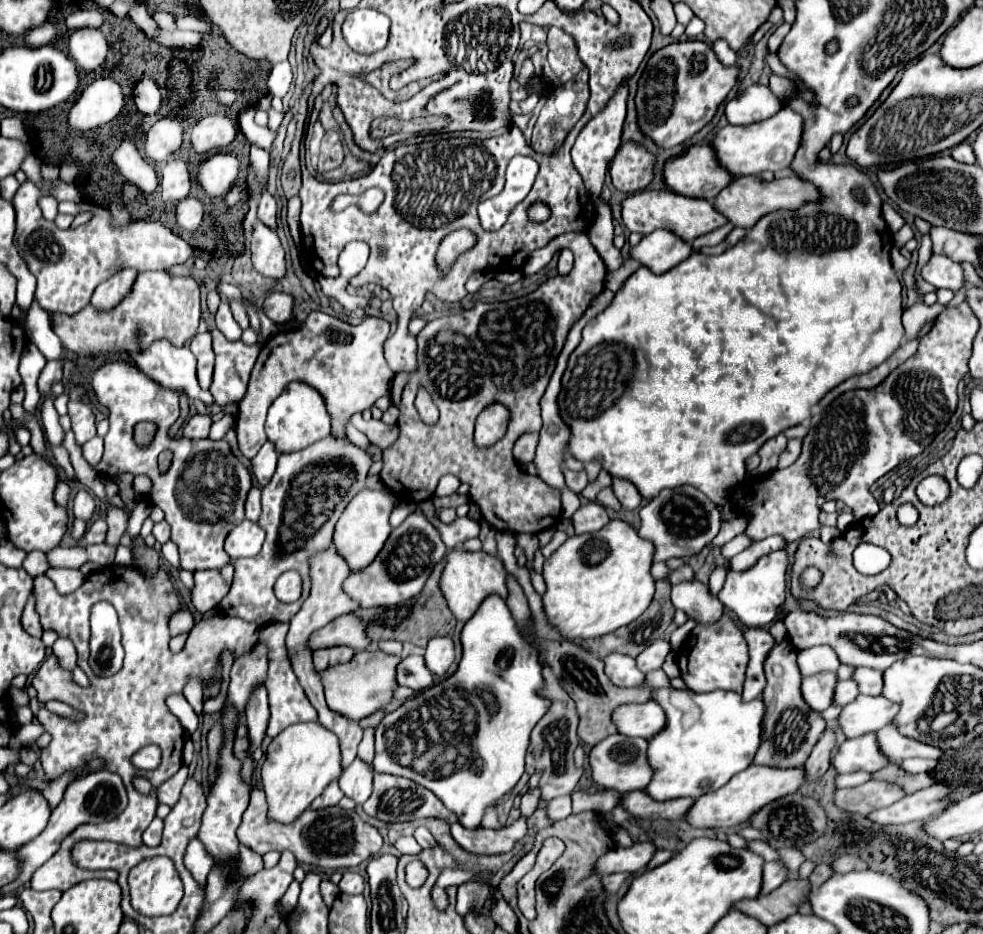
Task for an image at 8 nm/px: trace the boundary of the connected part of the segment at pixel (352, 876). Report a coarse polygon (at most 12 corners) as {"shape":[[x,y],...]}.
{"shape":[[345,871],[339,889],[347,895],[363,893],[363,877]]}

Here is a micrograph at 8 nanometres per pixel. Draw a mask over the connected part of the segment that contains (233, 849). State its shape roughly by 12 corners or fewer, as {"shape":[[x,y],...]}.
{"shape":[[227,711],[219,781],[207,797],[197,833],[217,861],[237,855],[237,827],[249,805],[241,761],[233,757]]}

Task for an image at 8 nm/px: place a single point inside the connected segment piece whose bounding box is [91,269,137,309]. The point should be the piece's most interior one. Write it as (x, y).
(109, 292)

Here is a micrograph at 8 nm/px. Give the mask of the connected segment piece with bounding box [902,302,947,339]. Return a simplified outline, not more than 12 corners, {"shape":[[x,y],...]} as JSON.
{"shape":[[917,303],[904,310],[905,336],[916,339],[921,328],[947,306]]}

